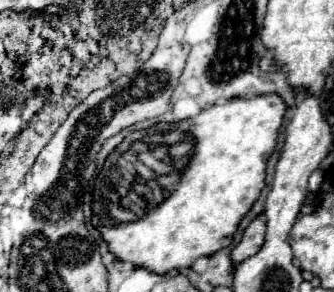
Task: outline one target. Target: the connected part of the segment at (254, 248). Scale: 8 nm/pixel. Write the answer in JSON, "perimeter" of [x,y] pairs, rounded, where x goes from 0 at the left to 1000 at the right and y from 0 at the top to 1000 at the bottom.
{"perimeter":[[[778,740],[778,747],[766,747],[766,753],[749,760],[749,774],[737,781],[719,836],[695,856],[695,890],[701,890],[701,904],[719,904],[719,897],[731,897],[737,884],[760,877],[760,870],[784,849],[790,808],[796,808],[796,747]]]}

